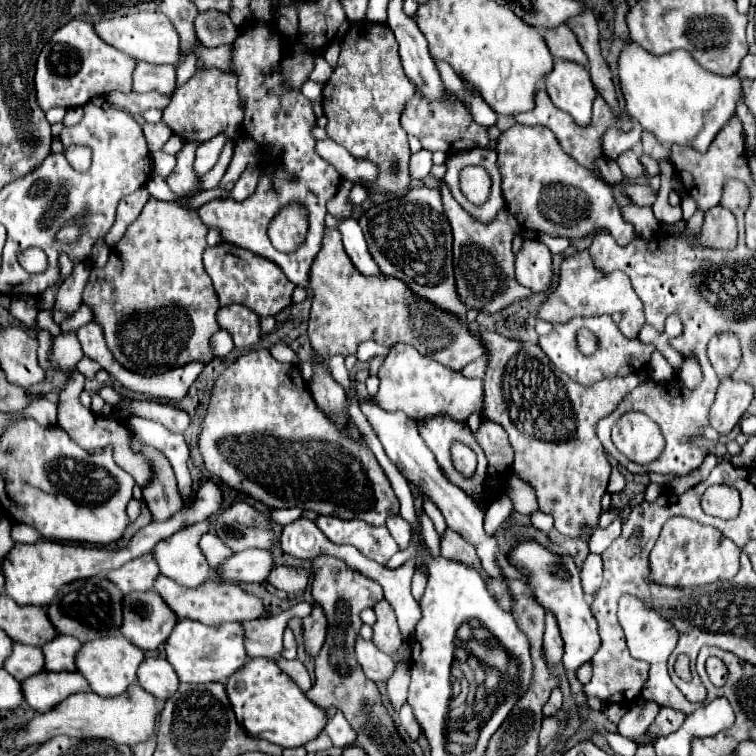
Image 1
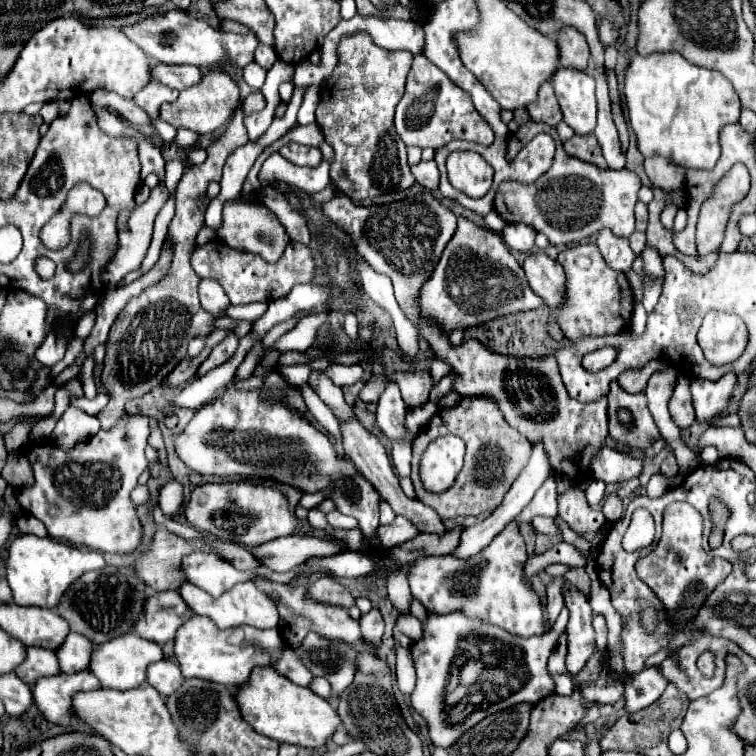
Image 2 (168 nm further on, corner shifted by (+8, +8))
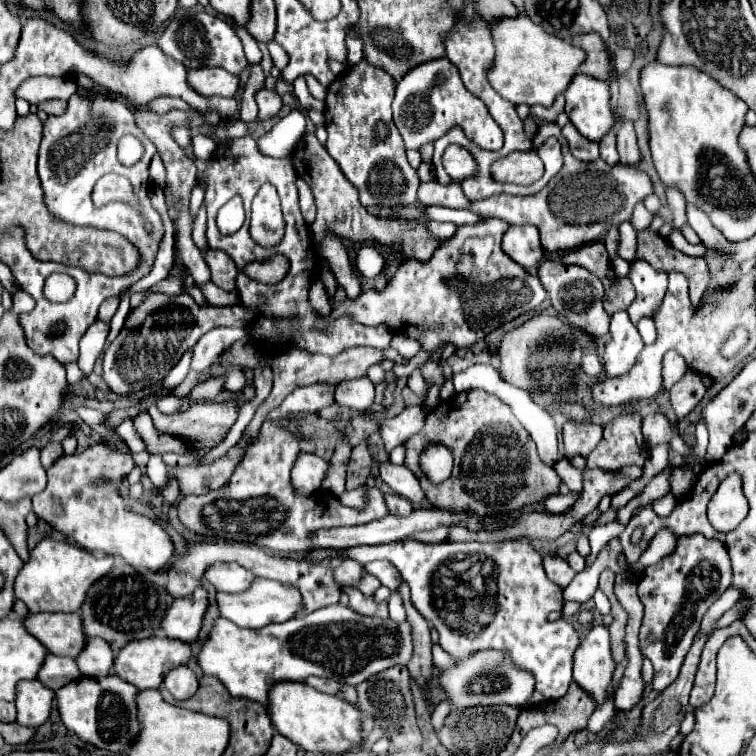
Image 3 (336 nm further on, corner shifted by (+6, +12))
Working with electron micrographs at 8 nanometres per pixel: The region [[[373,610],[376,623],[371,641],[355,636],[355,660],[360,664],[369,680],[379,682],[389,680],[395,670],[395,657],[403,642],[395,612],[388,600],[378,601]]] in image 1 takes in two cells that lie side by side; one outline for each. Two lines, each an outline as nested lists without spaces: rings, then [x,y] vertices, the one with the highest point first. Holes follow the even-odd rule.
[[[388,600],[378,601],[373,610],[376,613],[376,623],[371,626],[374,631],[371,642],[390,657],[397,657],[398,649],[403,642],[398,627],[395,612]]]
[[[355,636],[355,660],[360,664],[369,680],[379,682],[389,680],[395,670],[395,659],[381,652],[369,639]]]

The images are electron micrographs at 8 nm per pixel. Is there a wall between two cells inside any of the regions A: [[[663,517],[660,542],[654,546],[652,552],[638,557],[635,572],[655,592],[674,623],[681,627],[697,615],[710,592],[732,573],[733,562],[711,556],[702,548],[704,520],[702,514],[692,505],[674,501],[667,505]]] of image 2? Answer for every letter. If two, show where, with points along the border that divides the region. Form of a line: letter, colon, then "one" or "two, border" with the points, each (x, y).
A: one

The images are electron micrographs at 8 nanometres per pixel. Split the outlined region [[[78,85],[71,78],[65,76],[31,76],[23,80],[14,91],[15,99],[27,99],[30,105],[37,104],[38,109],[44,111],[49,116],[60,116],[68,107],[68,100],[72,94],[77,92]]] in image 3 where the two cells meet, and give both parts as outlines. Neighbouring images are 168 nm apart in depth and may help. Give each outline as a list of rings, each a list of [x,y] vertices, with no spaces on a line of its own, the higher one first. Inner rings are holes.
[[[31,76],[23,80],[18,86],[17,90],[14,91],[15,99],[27,99],[30,105],[39,105],[44,100],[65,100],[68,101],[72,94],[77,92],[78,85],[74,83],[71,78],[65,78],[65,76]]]
[[[57,98],[54,100],[44,100],[44,102],[41,102],[37,107],[39,110],[47,113],[49,116],[60,116],[60,114],[63,114],[66,111],[68,101],[58,100]]]

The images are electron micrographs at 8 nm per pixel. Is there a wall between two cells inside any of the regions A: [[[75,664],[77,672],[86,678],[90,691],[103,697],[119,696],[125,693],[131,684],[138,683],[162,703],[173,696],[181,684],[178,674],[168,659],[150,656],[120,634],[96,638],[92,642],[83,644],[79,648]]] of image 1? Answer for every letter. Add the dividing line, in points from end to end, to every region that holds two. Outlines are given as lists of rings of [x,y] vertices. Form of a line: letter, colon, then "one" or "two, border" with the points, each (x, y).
A: two, border (148, 654), (136, 670), (137, 682)

